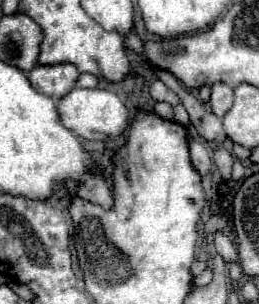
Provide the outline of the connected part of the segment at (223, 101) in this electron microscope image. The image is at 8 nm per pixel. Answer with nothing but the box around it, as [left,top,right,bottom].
[211,83,233,117]

